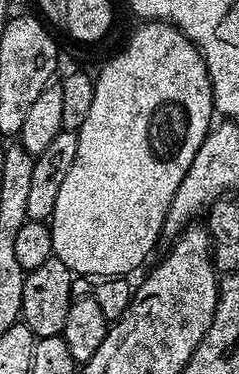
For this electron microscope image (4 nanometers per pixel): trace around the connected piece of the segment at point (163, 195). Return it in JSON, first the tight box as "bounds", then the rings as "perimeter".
{"bounds":[48,21,216,277],"perimeter":[[[146,21],[138,26],[142,27],[136,28],[131,33],[126,48],[119,55],[112,56],[103,65],[102,72],[94,79],[92,109],[88,112],[84,125],[77,132],[76,161],[72,161],[72,169],[68,169],[68,178],[64,180],[64,185],[60,185],[60,193],[56,196],[56,209],[50,214],[48,220],[52,233],[53,258],[64,261],[64,265],[68,265],[70,272],[78,277],[126,277],[131,274],[129,271],[136,270],[153,253],[158,239],[163,238],[162,226],[166,220],[166,211],[172,205],[172,197],[176,189],[180,189],[180,181],[184,181],[188,173],[188,165],[192,165],[192,157],[196,157],[196,149],[200,149],[216,115],[214,90],[210,88],[206,60],[203,59],[198,46],[171,23]]]}

